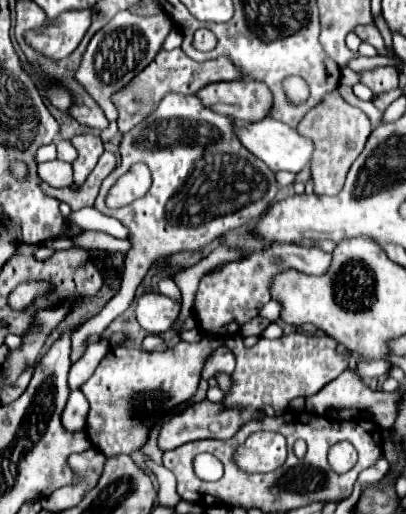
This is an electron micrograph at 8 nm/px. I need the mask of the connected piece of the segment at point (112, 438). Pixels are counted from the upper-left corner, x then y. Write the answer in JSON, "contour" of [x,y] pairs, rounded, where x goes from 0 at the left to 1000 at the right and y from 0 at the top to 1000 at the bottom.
{"contour":[[[505,654],[485,669],[441,665],[431,677],[406,685],[352,685],[333,673],[283,673],[268,681],[229,732],[200,751],[200,763],[224,790],[209,840],[229,868],[259,887],[347,875],[367,833],[382,821],[372,817],[372,805],[387,798],[421,798],[470,778],[495,739],[495,720],[534,673],[534,658]]]}

